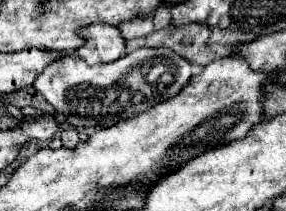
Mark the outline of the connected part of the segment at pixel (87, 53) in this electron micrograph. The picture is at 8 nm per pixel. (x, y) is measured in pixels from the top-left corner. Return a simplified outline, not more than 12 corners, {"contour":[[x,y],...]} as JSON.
{"contour":[[113,25],[83,29],[77,55],[87,65],[125,55],[125,39]]}

